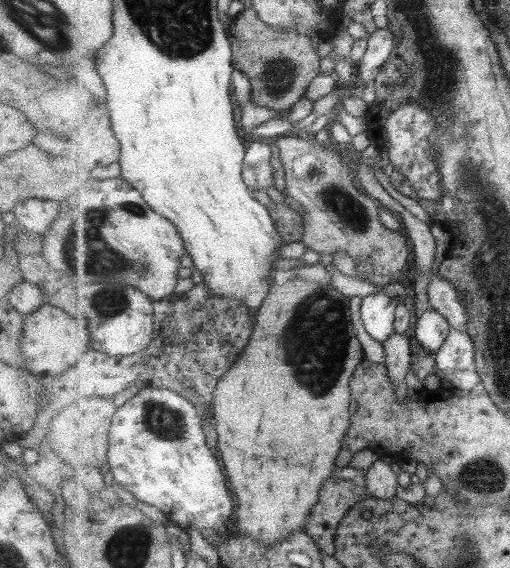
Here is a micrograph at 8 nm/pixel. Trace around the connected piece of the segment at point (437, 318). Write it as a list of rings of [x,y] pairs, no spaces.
[[[434,306],[417,321],[417,339],[425,353],[438,354],[450,337],[451,322]]]

